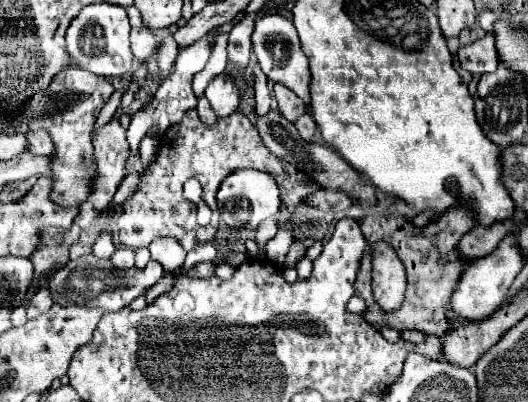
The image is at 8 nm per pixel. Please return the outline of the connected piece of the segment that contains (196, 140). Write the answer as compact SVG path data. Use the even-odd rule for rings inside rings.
M193 109L187 111L187 115L183 115L179 123L171 125L159 137L155 163L151 163L143 171L135 193L123 203L117 227L119 241L129 249L139 249L149 247L149 243L157 237L173 237L183 245L185 251L191 251L197 245L207 243L209 239L213 239L217 227L203 227L197 223L197 205L183 197L183 183L191 177L199 179L203 187L201 199L207 203L209 209L217 211L217 189L221 181L237 169L259 169L273 175L273 179L279 183L281 199L289 211L293 211L307 195L317 191L315 183L311 183L311 179L307 179L301 171L295 171L295 167L271 155L271 151L263 145L253 123L243 113L233 113L209 127L199 119L197 111Z

